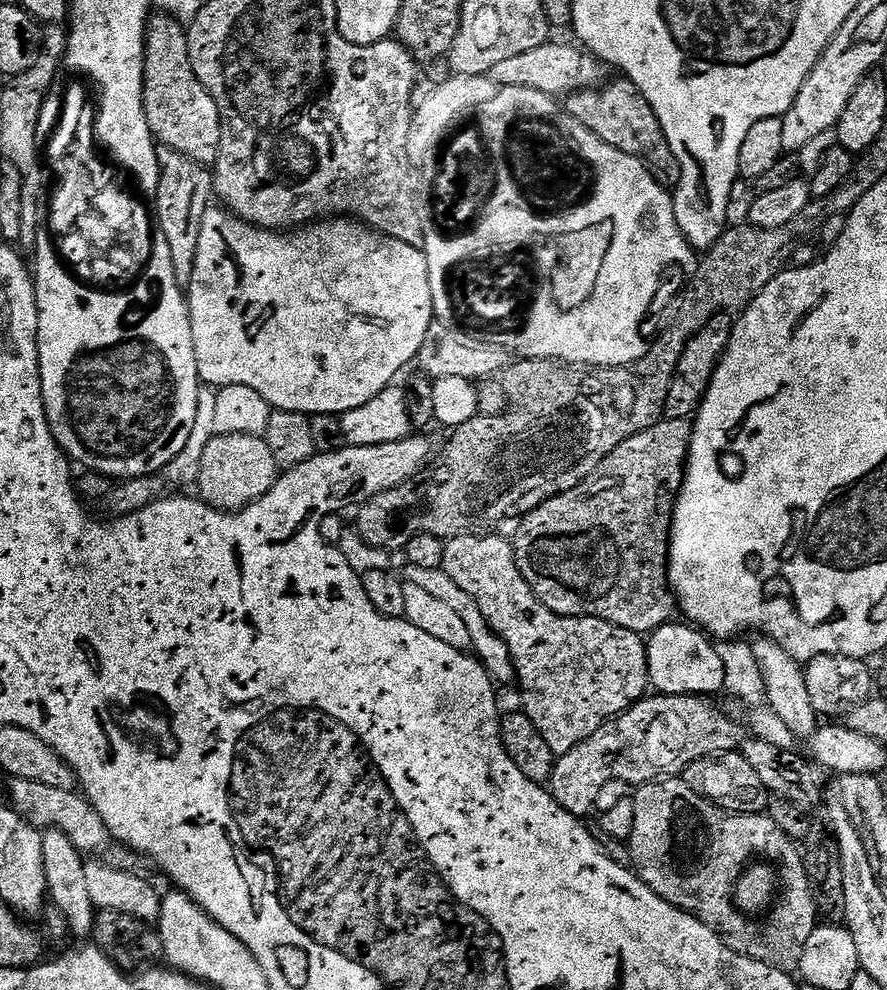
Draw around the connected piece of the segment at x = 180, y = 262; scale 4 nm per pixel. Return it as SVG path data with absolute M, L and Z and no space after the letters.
M161 147L158 151L160 163L160 181L158 182L158 222L162 222L162 234L166 234L166 242L170 242L170 262L174 262L174 270L178 282L187 286L194 274L194 258L198 258L198 234L202 234L202 218L210 206L208 199L214 196L214 176L205 165L186 158L186 154L178 154L178 150Z

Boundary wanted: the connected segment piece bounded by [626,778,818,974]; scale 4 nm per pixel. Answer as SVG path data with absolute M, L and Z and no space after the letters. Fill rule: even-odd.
M680 778L653 780L651 784L639 785L635 789L632 801L634 802L634 834L630 834L630 838L626 843L632 855L630 867L636 873L636 877L646 886L650 886L650 890L654 890L654 894L658 894L658 898L670 902L670 906L698 918L698 922L702 922L706 926L710 926L710 930L714 930L714 934L718 934L718 938L722 938L724 945L737 952L739 956L754 958L766 966L777 968L789 974L795 973L802 962L802 950L806 946L806 941L810 939L810 934L814 934L814 930L818 926L818 913L816 899L812 893L812 882L808 879L808 872L804 868L804 857L797 841L790 839L786 834L782 834L782 829L774 822L774 818L770 818L764 812L736 814L722 810L718 805L710 803L709 800L704 800L698 794L694 794L694 790L690 790L690 786L686 786L683 779ZM753 862L767 862L773 865L778 873L778 895L772 907L759 918L753 918L749 913L741 912L736 906L736 884L740 881L744 869Z

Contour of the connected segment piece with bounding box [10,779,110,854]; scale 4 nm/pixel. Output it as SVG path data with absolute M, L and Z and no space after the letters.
M13 779L11 807L16 809L19 816L33 824L35 828L47 830L56 828L64 834L82 854L99 854L108 847L110 837L106 830L106 824L94 810L92 803L79 791L58 790L58 786L42 786L38 782L26 782Z

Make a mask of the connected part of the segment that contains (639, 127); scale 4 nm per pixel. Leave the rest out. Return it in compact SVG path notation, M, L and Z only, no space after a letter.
M609 79L603 86L571 93L567 97L568 104L566 100L566 111L575 120L582 122L586 130L598 134L602 142L614 146L614 150L622 150L622 154L630 154L644 161L649 169L655 170L661 177L668 176L669 185L676 185L680 181L678 158L674 158L674 150L670 150L670 142L666 142L658 114L654 114L650 102L646 102L642 90L638 90L632 80L619 79Z

